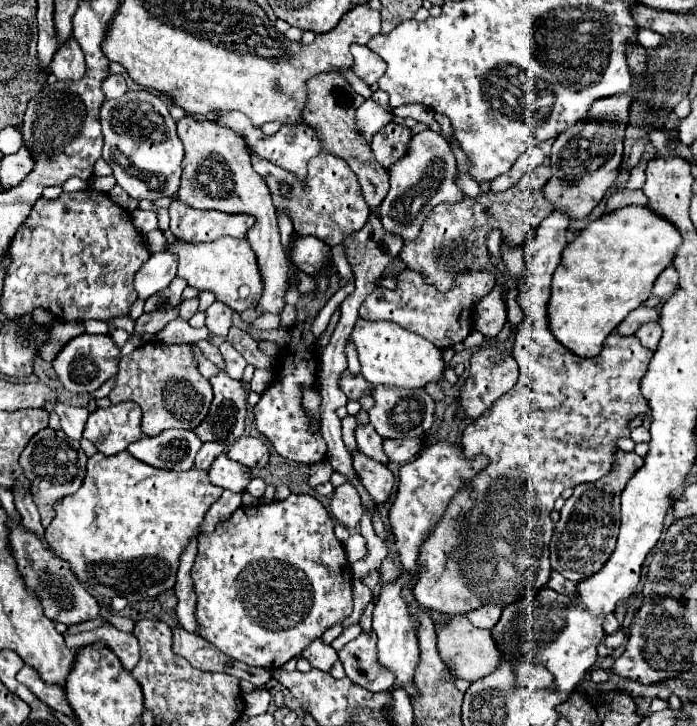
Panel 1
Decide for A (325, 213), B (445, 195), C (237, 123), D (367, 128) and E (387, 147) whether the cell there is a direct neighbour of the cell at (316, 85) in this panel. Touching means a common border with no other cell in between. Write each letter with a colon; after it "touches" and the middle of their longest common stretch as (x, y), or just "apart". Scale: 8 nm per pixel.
A: touches (353, 172)
B: touches (387, 191)
C: touches (314, 134)
D: touches (357, 125)
E: touches (375, 158)

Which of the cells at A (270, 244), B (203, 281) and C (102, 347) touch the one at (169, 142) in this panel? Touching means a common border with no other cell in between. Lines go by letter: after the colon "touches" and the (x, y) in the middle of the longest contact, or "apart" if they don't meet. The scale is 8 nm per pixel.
A: touches (182, 158)
B: apart
C: apart

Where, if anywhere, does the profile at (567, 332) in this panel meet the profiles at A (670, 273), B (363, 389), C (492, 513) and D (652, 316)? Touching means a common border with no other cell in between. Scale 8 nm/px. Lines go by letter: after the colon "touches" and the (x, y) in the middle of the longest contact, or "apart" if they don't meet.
A: touches (657, 277)
B: apart
C: touches (547, 319)
D: touches (626, 316)

